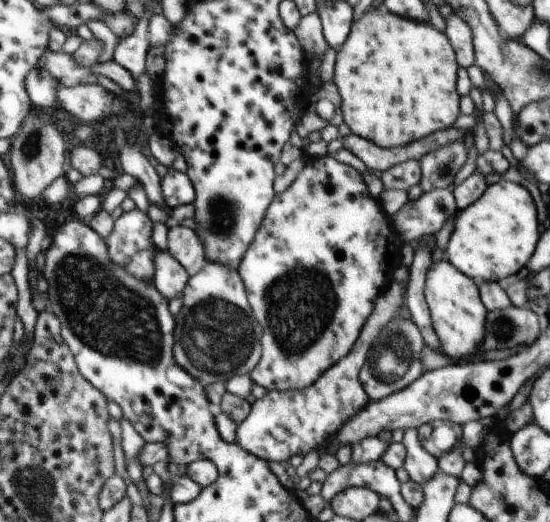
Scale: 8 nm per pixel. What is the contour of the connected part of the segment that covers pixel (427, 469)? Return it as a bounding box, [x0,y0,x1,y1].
[401,428,439,484]

